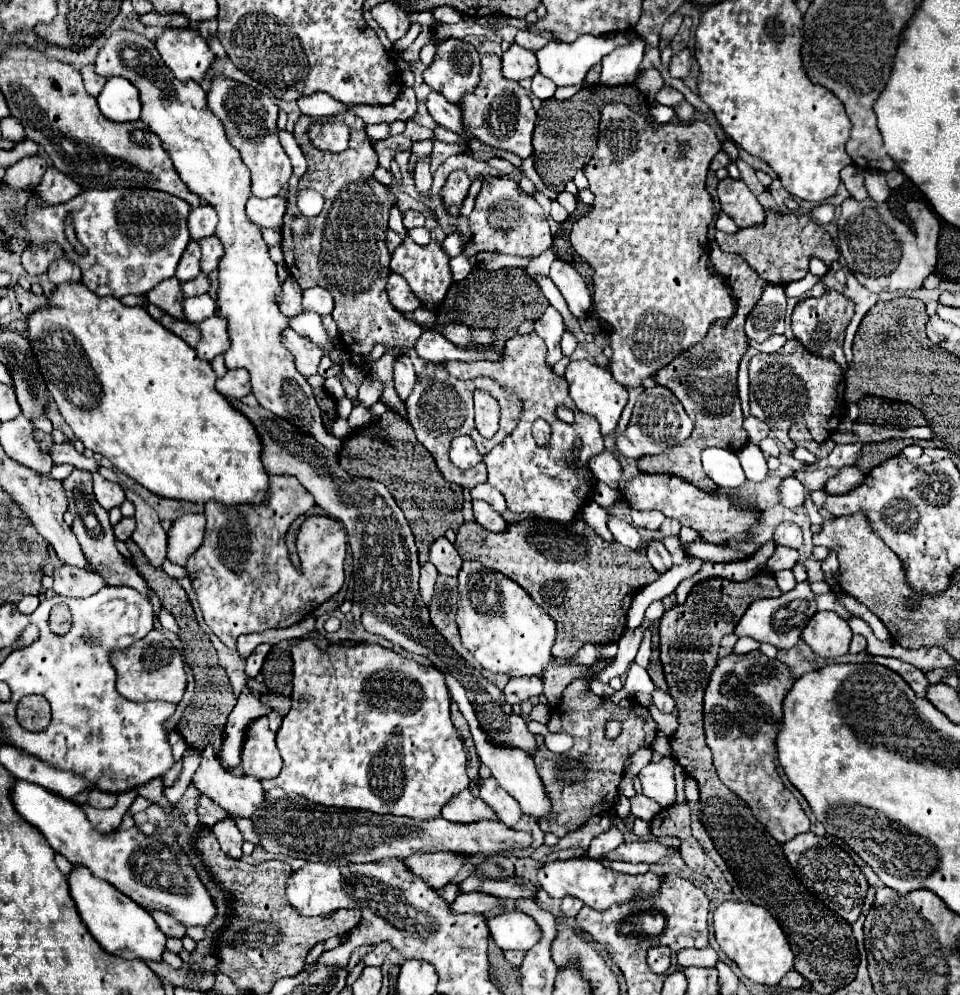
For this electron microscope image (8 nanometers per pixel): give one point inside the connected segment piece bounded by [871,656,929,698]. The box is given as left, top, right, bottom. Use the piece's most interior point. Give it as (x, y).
(913, 676)

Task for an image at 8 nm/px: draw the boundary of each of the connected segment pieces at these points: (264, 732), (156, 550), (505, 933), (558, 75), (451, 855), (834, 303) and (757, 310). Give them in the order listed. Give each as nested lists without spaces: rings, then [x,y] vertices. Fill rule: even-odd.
[[[261,716],[249,724],[241,748],[241,768],[247,776],[255,776],[259,780],[279,776],[281,756],[275,746],[275,734],[269,730],[267,716]]]
[[[127,488],[123,490],[125,496],[135,504],[137,528],[131,534],[131,540],[143,550],[143,554],[147,556],[147,560],[155,570],[163,570],[167,552],[167,532],[161,528],[159,516],[149,504],[143,504],[143,500],[139,500],[139,496],[135,496],[133,492],[127,492]]]
[[[519,910],[489,918],[487,926],[491,930],[493,940],[497,942],[497,946],[501,950],[523,950],[523,952],[527,952],[529,948],[533,948],[541,940],[539,924],[531,916],[527,916]]]
[[[627,32],[607,34],[607,36],[581,36],[571,44],[565,42],[551,42],[545,48],[541,48],[535,56],[539,62],[539,72],[553,80],[557,86],[575,86],[585,80],[585,74],[601,62],[603,56],[607,56],[611,50],[615,50],[621,44],[629,44],[631,36]]]
[[[437,852],[437,854],[423,854],[423,856],[409,856],[405,858],[405,864],[415,872],[419,878],[423,878],[433,888],[447,886],[457,872],[463,868],[463,864],[469,860],[467,854],[459,852]]]
[[[831,290],[831,292],[825,292],[821,298],[801,300],[795,306],[793,316],[791,316],[793,334],[805,346],[805,350],[819,356],[819,358],[835,360],[841,366],[843,374],[849,368],[847,362],[845,362],[845,356],[843,356],[843,338],[845,338],[845,328],[847,328],[851,316],[853,316],[853,310],[855,310],[855,304],[849,298],[845,298],[843,294]]]
[[[767,284],[763,296],[749,312],[745,322],[745,332],[755,342],[765,342],[773,334],[783,334],[785,330],[785,292],[779,284]]]

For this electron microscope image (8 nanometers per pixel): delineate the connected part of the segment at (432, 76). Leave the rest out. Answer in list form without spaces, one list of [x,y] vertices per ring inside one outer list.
[[[447,38],[443,42],[437,44],[437,56],[433,60],[433,64],[423,72],[425,82],[439,94],[443,94],[451,104],[461,104],[461,100],[467,94],[473,94],[481,82],[481,60],[479,60],[479,52],[475,50],[473,44],[465,42],[465,40],[457,40],[457,38]]]

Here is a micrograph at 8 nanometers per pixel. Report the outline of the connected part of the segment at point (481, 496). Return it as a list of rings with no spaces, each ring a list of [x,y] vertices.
[[[485,482],[485,484],[479,484],[475,490],[471,490],[471,498],[473,498],[473,500],[483,500],[483,502],[487,502],[487,504],[493,506],[493,510],[497,510],[499,514],[503,514],[505,508],[507,508],[503,494],[501,494],[499,490],[495,490],[493,486],[489,486],[487,482]]]

